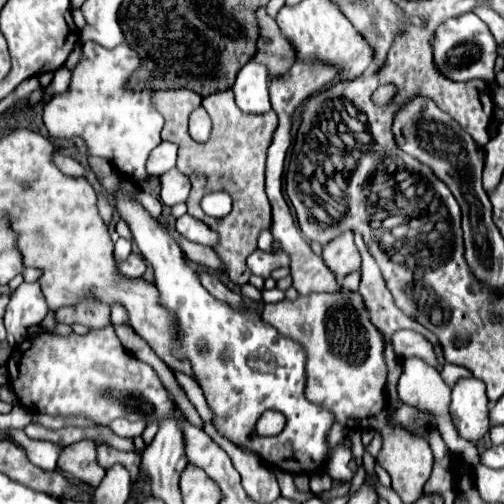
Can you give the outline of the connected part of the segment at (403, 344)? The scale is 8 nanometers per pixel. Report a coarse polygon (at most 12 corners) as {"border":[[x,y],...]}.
{"border":[[412,329],[394,333],[400,359],[414,355],[436,365],[432,343]]}

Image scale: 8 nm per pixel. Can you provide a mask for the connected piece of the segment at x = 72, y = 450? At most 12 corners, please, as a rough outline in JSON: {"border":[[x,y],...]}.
{"border":[[98,443],[64,447],[58,469],[96,487],[106,473]]}

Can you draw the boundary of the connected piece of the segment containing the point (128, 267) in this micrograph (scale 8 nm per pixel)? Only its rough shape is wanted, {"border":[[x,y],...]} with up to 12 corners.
{"border":[[134,251],[120,265],[126,277],[142,277],[146,261]]}

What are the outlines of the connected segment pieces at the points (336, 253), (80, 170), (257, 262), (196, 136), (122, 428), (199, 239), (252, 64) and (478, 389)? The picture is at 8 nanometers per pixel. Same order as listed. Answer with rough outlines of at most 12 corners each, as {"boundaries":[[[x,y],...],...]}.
{"boundaries":[[[352,231],[326,243],[322,257],[336,277],[360,269]],[[56,153],[54,163],[70,177],[84,177],[84,167]],[[274,241],[270,251],[256,249],[246,263],[266,279],[278,267],[290,267],[290,257]],[[204,107],[190,113],[190,137],[208,141],[212,121]],[[116,419],[110,431],[120,437],[142,435],[144,423]],[[188,213],[176,219],[176,231],[188,241],[216,245],[218,235]],[[248,61],[232,91],[244,113],[270,111],[266,65]],[[460,379],[450,417],[458,435],[476,443],[490,429],[486,385]]]}

